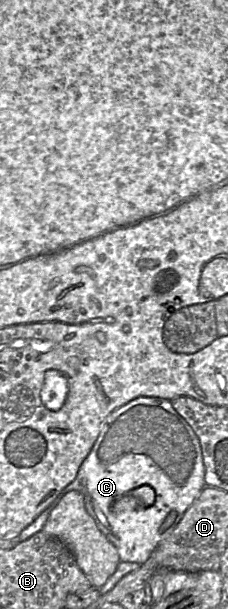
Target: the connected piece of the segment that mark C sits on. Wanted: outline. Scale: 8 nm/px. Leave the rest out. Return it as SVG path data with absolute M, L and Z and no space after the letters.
M137 397L115 409L105 418L76 478L18 536L22 542L40 532L60 498L67 492L77 490L83 494L86 510L97 527L117 548L120 560L142 565L160 541L174 530L205 486L205 467L200 441L191 426L172 407L170 400Z

